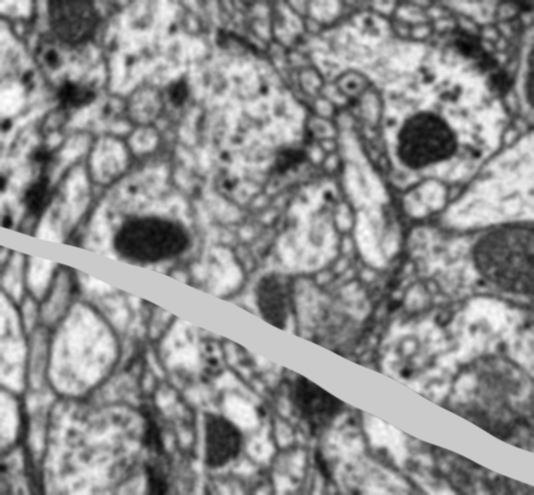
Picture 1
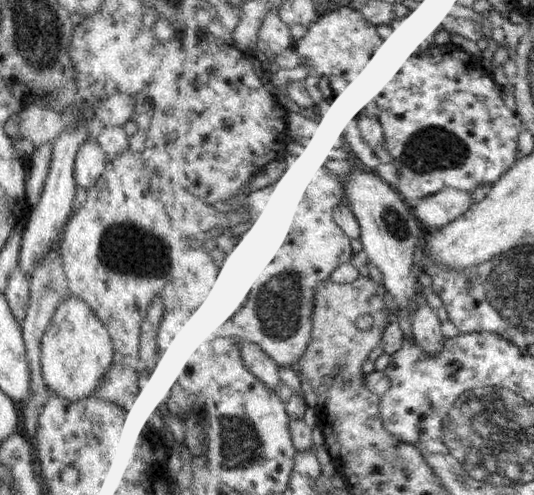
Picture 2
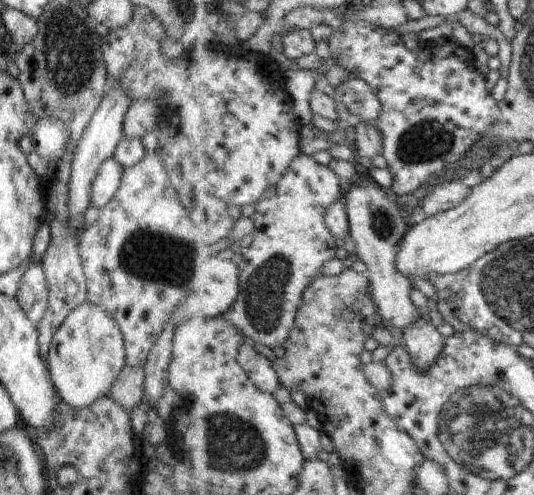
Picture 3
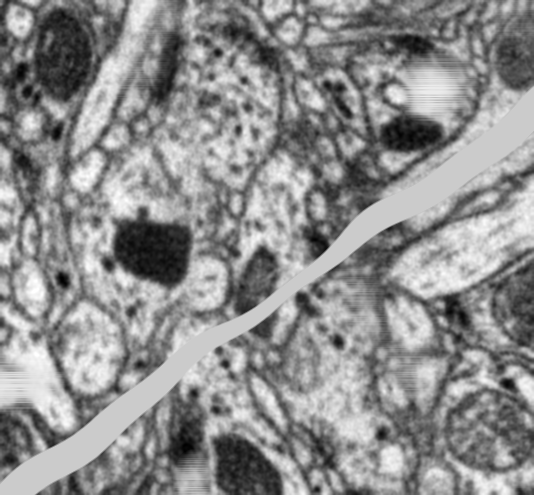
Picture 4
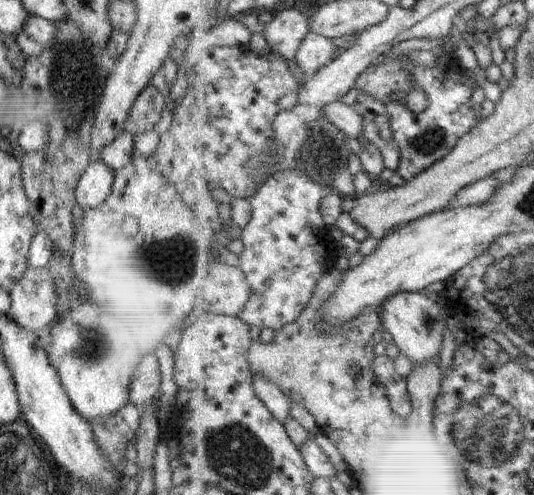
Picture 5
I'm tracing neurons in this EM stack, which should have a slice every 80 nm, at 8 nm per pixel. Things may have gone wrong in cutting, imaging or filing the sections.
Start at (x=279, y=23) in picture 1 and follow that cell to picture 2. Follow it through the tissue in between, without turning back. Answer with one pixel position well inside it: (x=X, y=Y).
(x=275, y=33)

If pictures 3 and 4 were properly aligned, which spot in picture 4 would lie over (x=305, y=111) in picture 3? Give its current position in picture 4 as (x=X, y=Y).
(x=287, y=95)

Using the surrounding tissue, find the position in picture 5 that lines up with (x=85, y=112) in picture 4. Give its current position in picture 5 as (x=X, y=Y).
(x=96, y=126)

